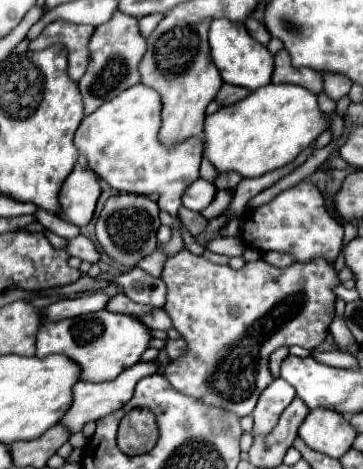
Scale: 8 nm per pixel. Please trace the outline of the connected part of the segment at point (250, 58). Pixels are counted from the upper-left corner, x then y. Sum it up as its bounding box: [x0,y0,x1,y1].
[209,18,273,90]

